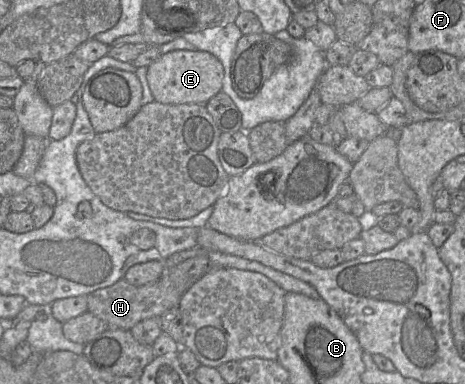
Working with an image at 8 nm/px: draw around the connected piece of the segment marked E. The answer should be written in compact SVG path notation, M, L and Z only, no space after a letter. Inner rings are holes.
M173 50L148 66L147 81L156 102L163 104L206 104L222 90L224 68L207 51Z

